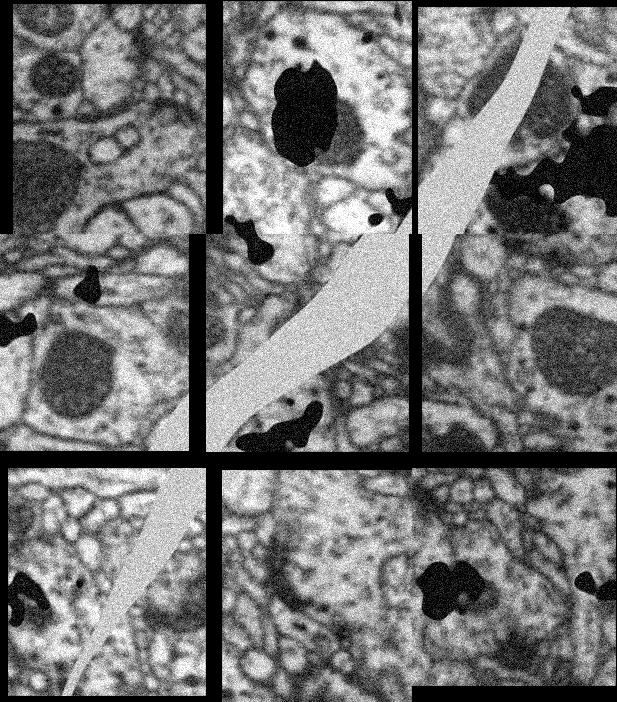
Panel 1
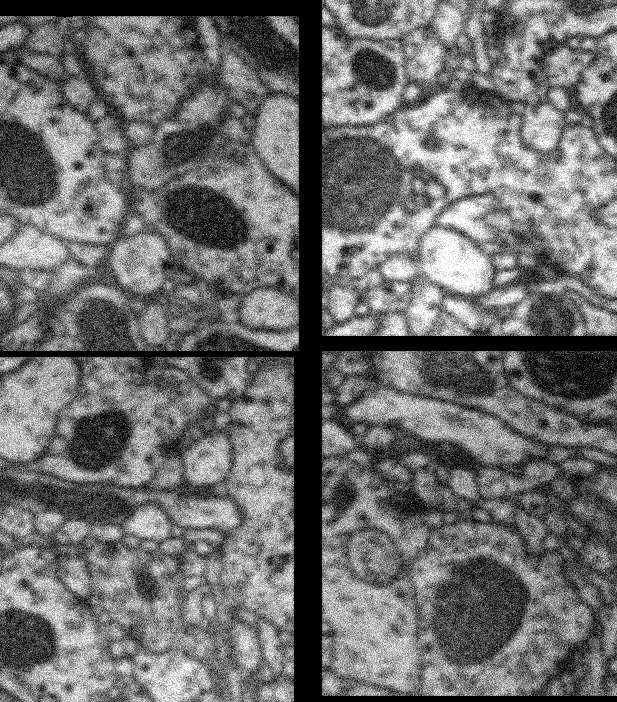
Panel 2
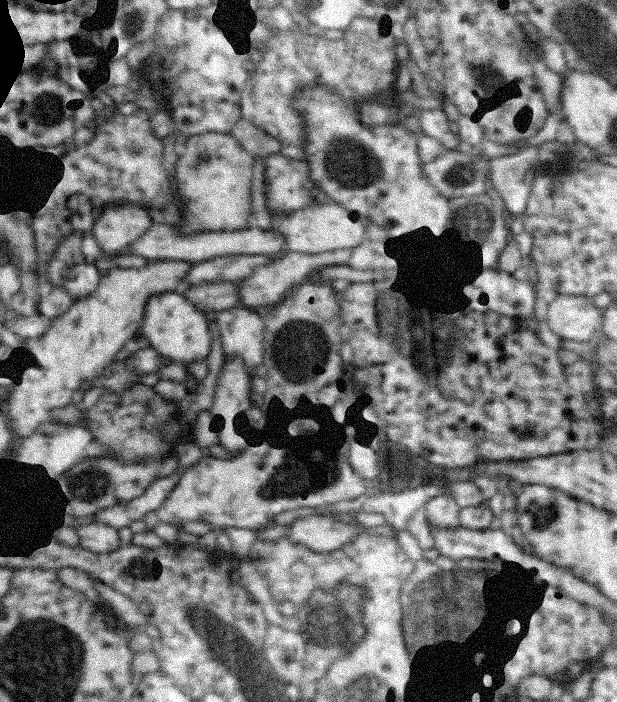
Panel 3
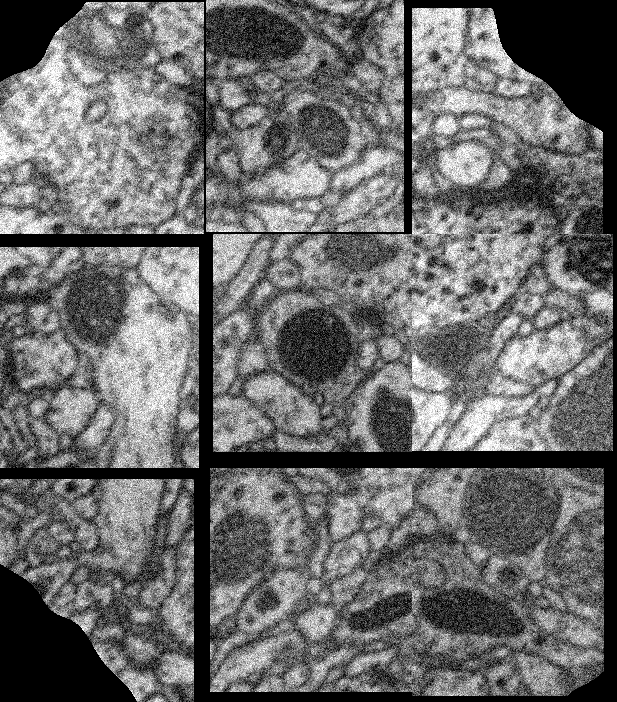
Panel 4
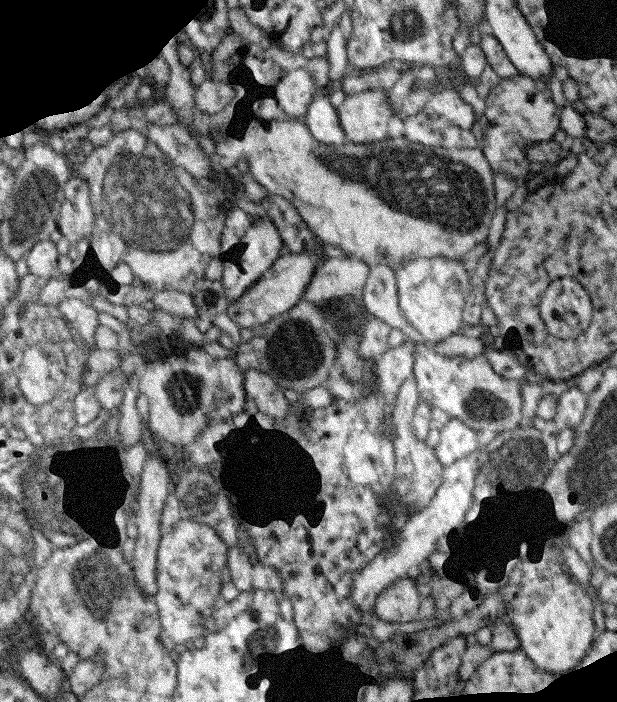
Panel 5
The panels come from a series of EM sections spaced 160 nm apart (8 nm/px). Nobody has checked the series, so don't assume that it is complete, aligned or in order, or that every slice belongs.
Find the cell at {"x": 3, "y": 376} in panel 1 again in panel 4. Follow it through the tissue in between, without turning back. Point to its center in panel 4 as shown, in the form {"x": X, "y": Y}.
{"x": 139, "y": 342}

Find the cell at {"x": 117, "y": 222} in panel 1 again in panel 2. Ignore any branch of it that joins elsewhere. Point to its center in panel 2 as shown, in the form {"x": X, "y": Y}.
{"x": 450, "y": 260}

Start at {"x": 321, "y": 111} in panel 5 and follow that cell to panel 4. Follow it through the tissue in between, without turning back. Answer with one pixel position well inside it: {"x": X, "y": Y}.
{"x": 91, "y": 439}

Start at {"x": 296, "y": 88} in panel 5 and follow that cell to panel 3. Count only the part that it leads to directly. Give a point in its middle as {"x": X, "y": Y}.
{"x": 83, "y": 280}

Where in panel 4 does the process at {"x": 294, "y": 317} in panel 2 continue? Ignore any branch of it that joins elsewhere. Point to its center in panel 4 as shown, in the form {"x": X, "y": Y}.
{"x": 465, "y": 162}

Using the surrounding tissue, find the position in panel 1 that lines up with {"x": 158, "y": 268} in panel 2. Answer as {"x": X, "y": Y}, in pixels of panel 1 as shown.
{"x": 507, "y": 252}

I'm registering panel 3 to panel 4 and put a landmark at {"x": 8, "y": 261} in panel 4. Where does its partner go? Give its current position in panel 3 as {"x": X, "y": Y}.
{"x": 178, "y": 69}

